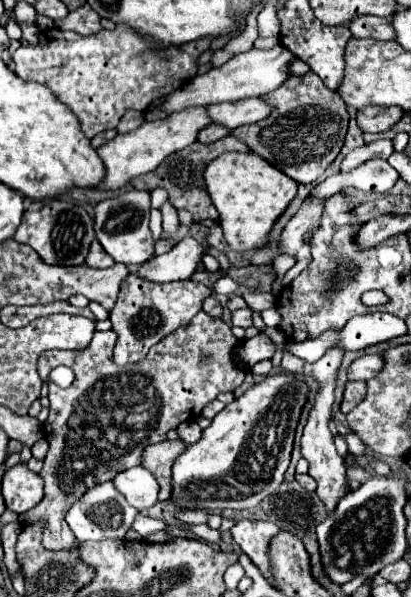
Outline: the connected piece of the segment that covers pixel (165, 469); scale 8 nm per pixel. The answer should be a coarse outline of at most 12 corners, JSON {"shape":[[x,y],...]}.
{"shape":[[181,441],[147,445],[141,465],[159,481],[159,501],[171,495],[171,465]]}

